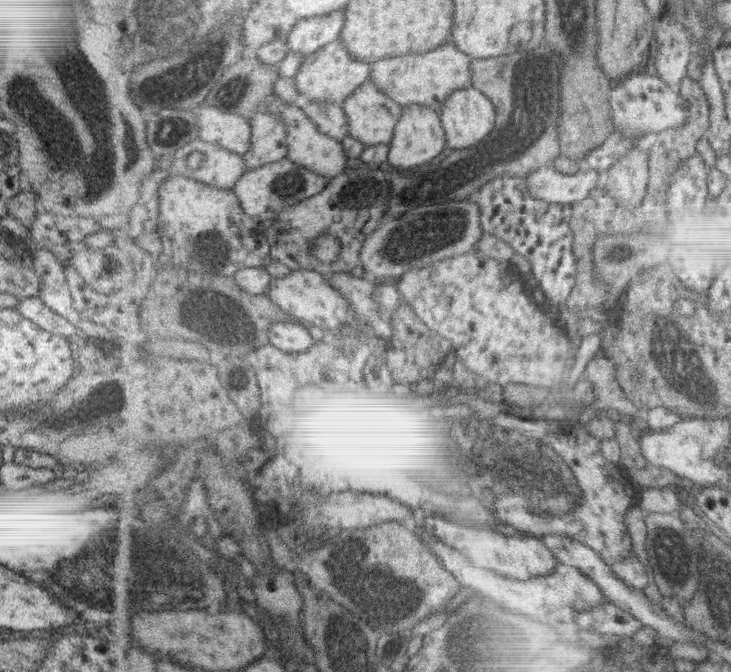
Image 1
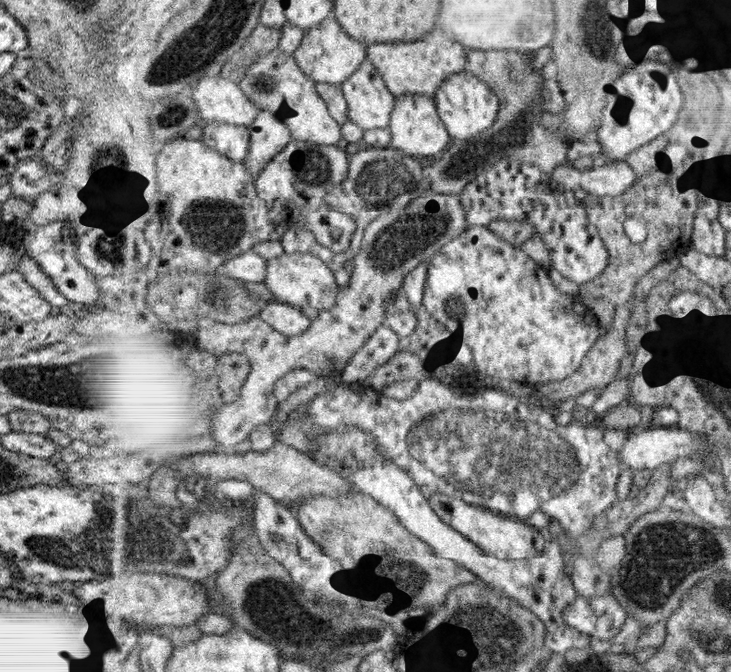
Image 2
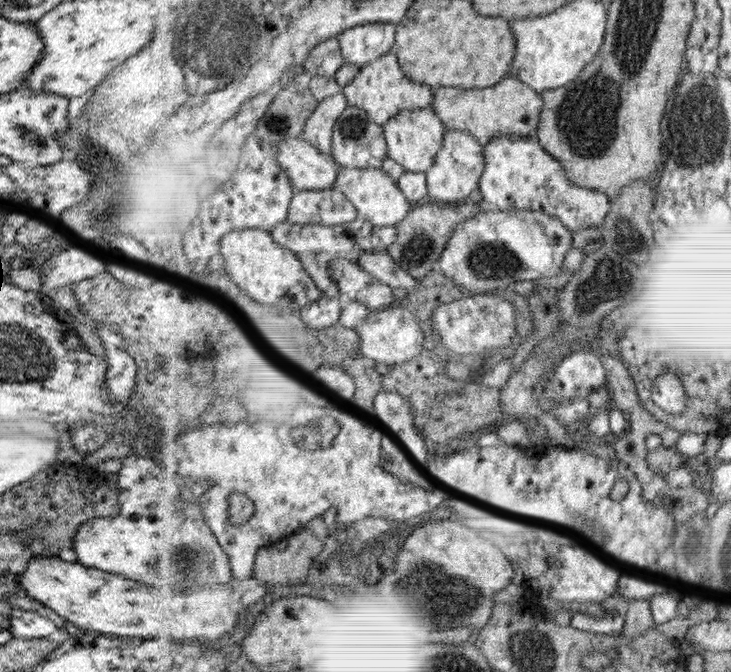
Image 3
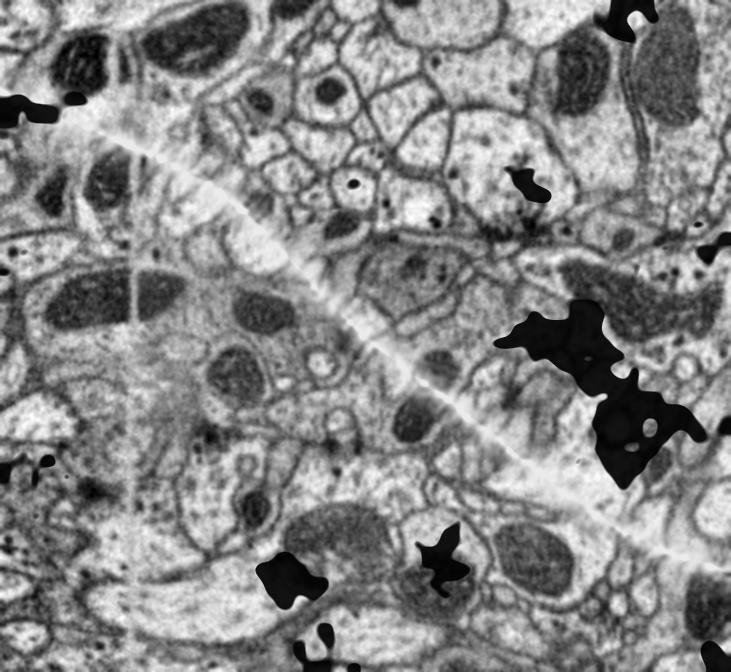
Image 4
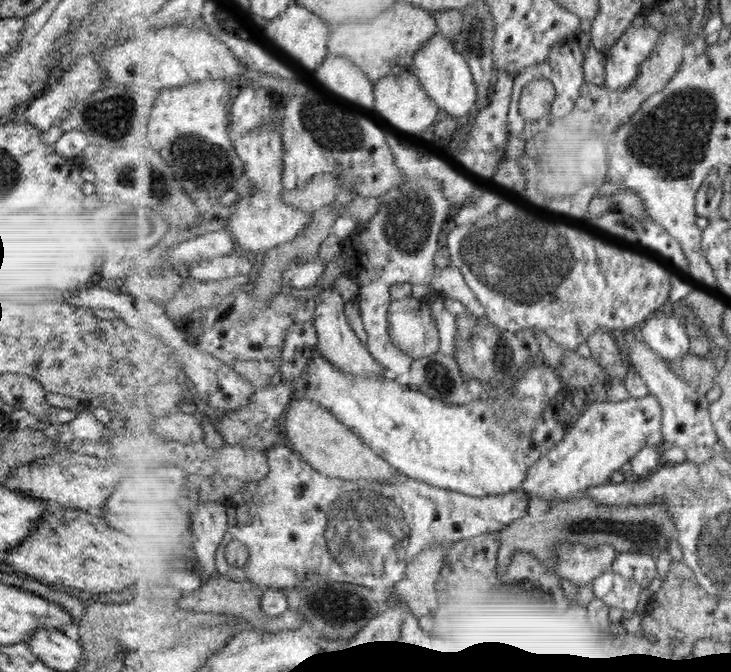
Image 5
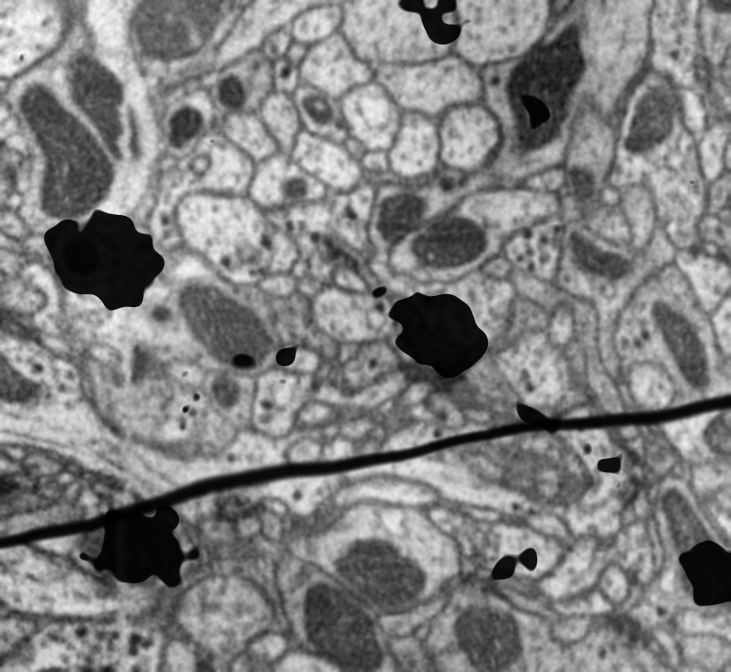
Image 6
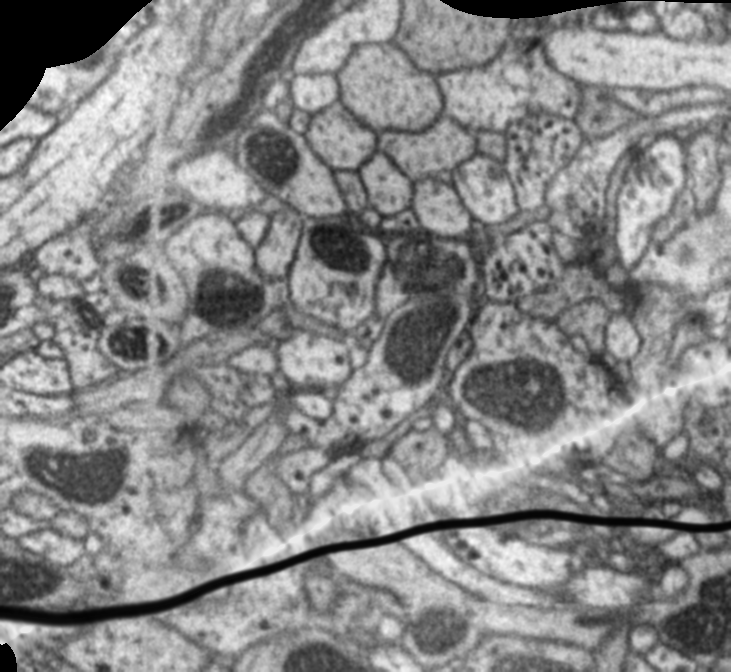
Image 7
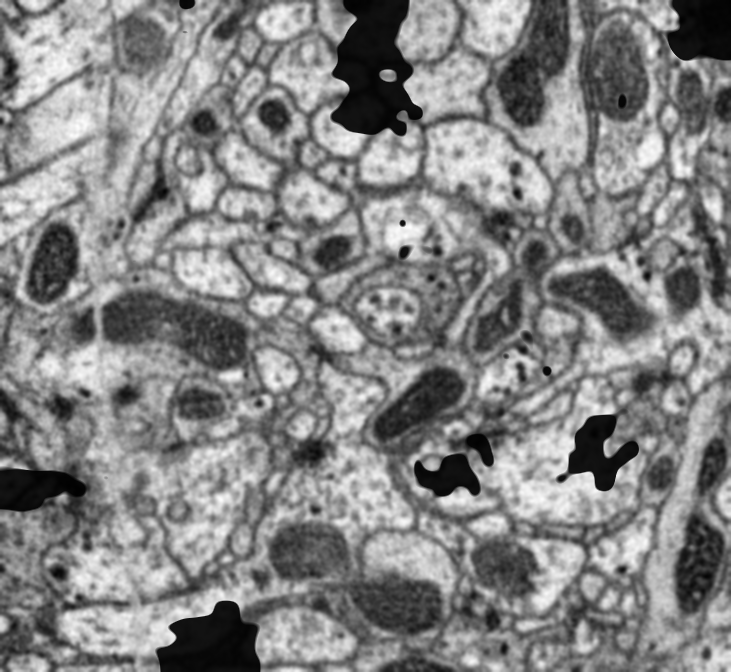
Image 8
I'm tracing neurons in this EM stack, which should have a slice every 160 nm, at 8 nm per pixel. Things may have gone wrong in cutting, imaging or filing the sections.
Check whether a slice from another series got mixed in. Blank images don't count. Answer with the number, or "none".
none

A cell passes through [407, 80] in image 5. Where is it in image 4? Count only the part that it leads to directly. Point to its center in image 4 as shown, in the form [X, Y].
[426, 145]

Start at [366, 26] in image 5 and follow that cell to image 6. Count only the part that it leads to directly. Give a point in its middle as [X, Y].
[430, 89]

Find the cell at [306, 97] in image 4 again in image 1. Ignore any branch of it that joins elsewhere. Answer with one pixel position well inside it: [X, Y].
[329, 117]

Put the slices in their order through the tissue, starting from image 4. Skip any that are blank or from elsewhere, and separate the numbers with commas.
4, 8, 3, 6, 1, 2, 7, 5

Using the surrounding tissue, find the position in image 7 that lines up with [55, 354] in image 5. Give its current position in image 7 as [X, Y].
[56, 462]

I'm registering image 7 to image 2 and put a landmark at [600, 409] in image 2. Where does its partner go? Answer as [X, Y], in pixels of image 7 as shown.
[649, 481]

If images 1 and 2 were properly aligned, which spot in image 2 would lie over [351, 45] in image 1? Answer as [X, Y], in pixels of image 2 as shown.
[355, 24]

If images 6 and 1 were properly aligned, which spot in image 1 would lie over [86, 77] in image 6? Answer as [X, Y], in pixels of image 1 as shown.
[72, 72]

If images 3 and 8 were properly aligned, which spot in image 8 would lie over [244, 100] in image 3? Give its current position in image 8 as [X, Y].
[169, 99]

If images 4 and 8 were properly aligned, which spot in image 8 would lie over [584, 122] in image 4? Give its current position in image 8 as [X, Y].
[552, 124]

